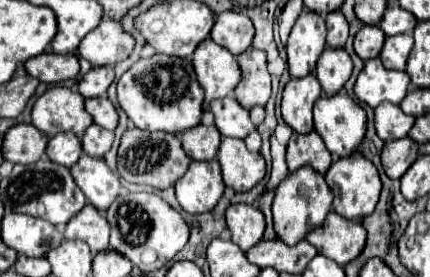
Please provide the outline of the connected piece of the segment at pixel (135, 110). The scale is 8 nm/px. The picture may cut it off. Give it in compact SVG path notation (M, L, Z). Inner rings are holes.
M155 55L151 59L139 61L139 65L133 65L127 73L123 73L123 77L117 83L117 93L121 109L127 113L127 117L133 121L137 129L165 131L177 135L201 123L203 87L199 85L193 65L187 59ZM173 63L177 63L175 75L171 71Z

